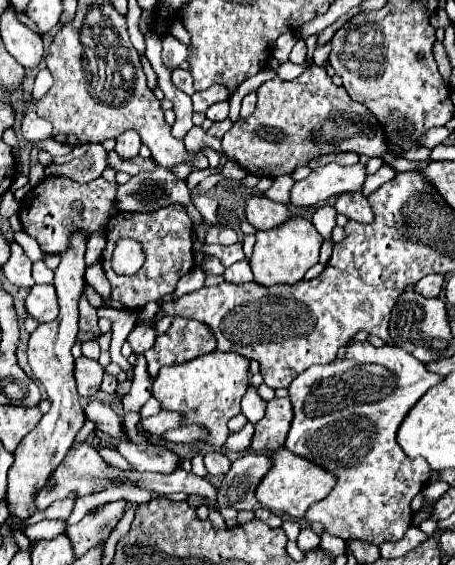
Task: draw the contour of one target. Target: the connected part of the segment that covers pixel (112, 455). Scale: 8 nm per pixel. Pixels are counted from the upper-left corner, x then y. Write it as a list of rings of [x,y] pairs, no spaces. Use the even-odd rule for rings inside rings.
[[[103,448],[99,451],[100,456],[109,464],[123,471],[133,471],[129,463],[118,453],[116,449]]]

